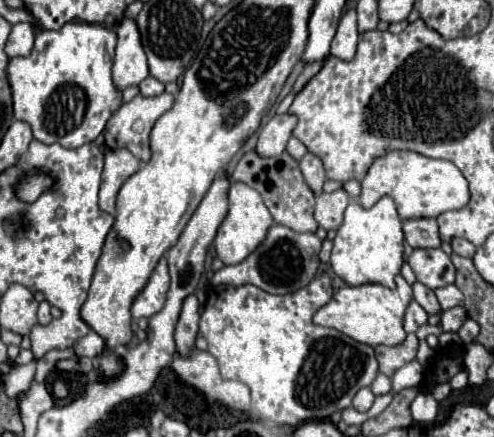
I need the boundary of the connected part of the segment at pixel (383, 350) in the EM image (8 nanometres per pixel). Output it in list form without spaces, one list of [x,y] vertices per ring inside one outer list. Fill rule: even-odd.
[[[410,333],[400,345],[388,347],[388,345],[378,345],[376,347],[376,359],[380,365],[380,371],[388,377],[392,377],[402,365],[410,363],[416,357],[418,349],[418,339],[414,333]]]

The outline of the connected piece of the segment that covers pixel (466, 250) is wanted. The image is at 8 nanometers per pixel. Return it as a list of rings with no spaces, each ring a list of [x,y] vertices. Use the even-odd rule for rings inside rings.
[[[454,239],[452,249],[454,249],[454,253],[458,253],[462,257],[474,257],[474,253],[476,253],[476,247],[466,239]]]

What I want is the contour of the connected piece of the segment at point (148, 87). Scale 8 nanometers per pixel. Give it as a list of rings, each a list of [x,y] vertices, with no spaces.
[[[146,77],[142,83],[140,83],[140,93],[150,97],[150,95],[160,95],[164,93],[164,83],[160,83],[158,79],[154,77]]]

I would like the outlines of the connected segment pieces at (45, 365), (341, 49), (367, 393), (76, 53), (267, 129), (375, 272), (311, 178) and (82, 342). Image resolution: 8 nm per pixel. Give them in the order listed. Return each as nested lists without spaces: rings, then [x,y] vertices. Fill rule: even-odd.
[[[73,347],[65,350],[53,350],[44,355],[40,361],[37,362],[37,369],[34,380],[38,383],[44,383],[46,377],[56,370],[56,363],[60,360],[70,359],[75,356]]]
[[[350,9],[342,15],[338,31],[332,41],[330,55],[342,59],[342,61],[352,61],[356,55],[356,43],[358,43],[358,31],[356,31],[356,11]]]
[[[362,387],[362,389],[356,393],[356,397],[352,399],[352,407],[354,407],[356,411],[360,411],[360,413],[366,413],[366,411],[372,407],[372,403],[374,403],[374,395],[372,395],[372,391],[370,391],[368,387]]]
[[[66,23],[60,31],[42,31],[36,35],[34,49],[28,57],[14,57],[8,63],[6,75],[12,89],[14,117],[30,123],[34,139],[42,143],[60,143],[62,147],[80,147],[94,141],[108,119],[122,105],[122,91],[112,81],[112,59],[116,33],[94,23]]]
[[[290,113],[274,115],[260,131],[260,137],[256,143],[256,153],[264,155],[264,157],[280,155],[286,149],[288,139],[292,137],[296,121],[298,121],[296,115],[290,115]]]
[[[382,197],[374,207],[362,209],[358,203],[350,203],[344,213],[344,223],[334,237],[334,249],[330,265],[334,273],[348,285],[382,283],[396,287],[394,277],[400,273],[404,263],[404,233],[396,205],[390,197]]]
[[[306,153],[302,159],[300,159],[300,169],[304,173],[304,179],[306,183],[312,187],[312,191],[316,191],[316,195],[322,193],[322,185],[324,185],[324,163],[322,159],[318,159],[316,155],[312,153]]]
[[[90,331],[86,337],[82,337],[82,339],[78,339],[74,343],[74,349],[76,349],[78,357],[96,359],[96,357],[104,355],[104,351],[106,351],[106,339],[102,339],[98,333]]]

